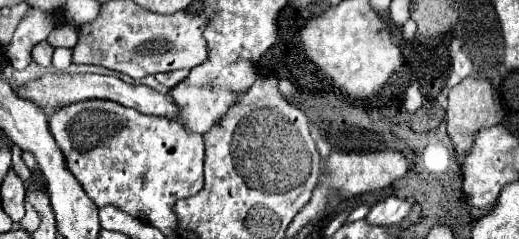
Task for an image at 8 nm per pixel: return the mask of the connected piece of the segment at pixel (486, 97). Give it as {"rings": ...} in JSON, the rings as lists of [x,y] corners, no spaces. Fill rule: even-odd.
{"rings":[[[469,76],[469,78],[461,80],[457,86],[453,86],[449,90],[447,132],[449,132],[449,136],[451,136],[453,144],[455,144],[459,164],[465,158],[465,152],[469,152],[469,148],[473,144],[473,136],[481,128],[493,126],[493,124],[499,124],[499,106],[497,106],[497,100],[495,100],[495,88],[493,88],[493,82],[491,80]]]}

